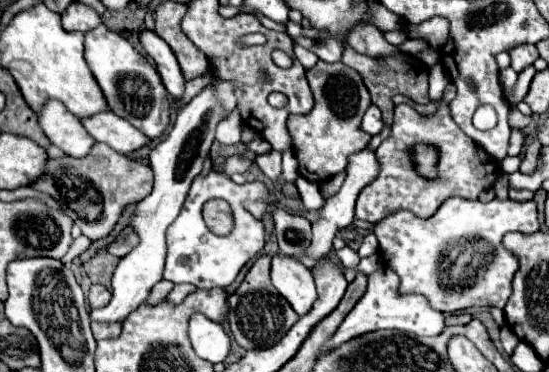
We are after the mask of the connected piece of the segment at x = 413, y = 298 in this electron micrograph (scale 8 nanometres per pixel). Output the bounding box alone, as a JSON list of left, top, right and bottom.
[318,268,444,354]

